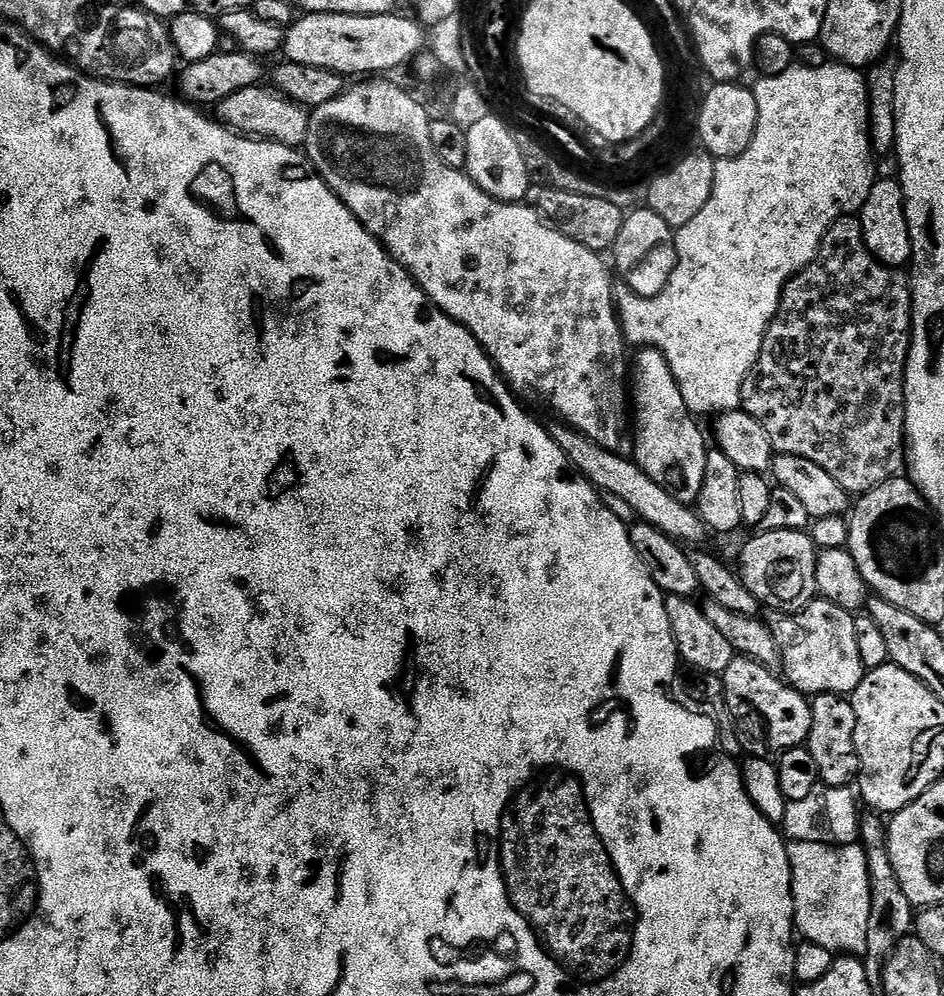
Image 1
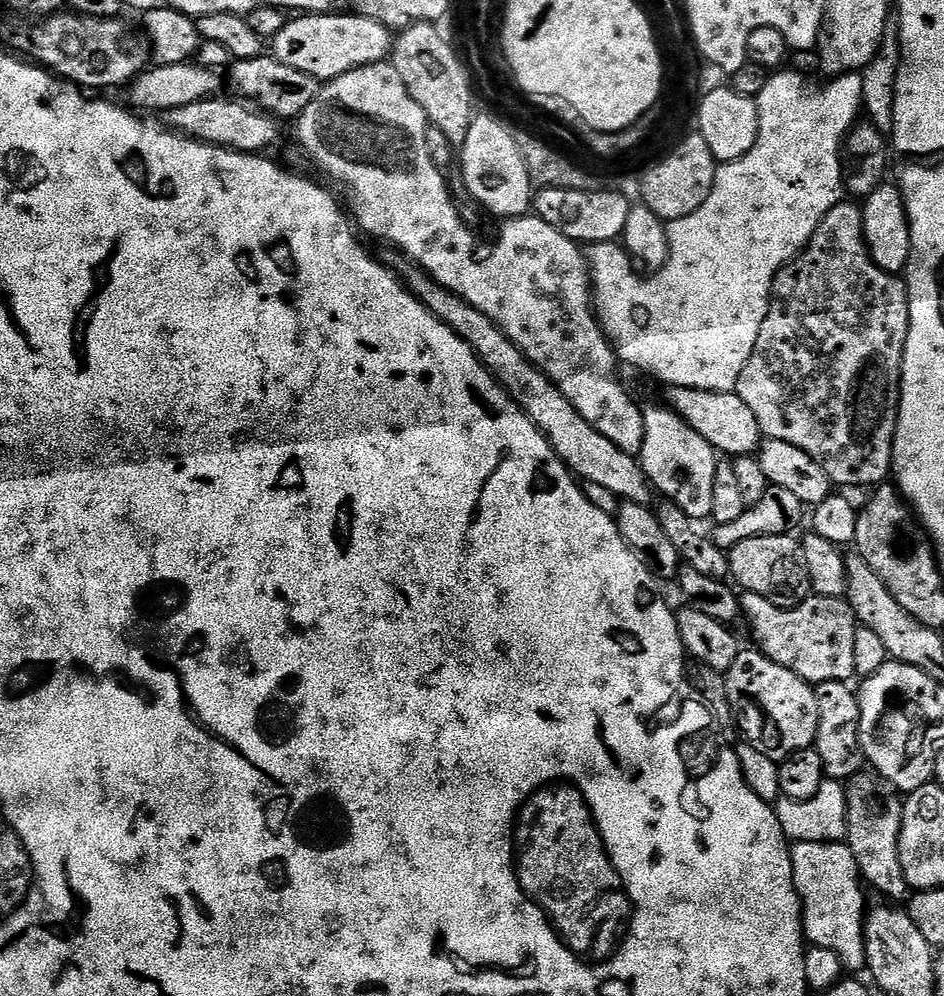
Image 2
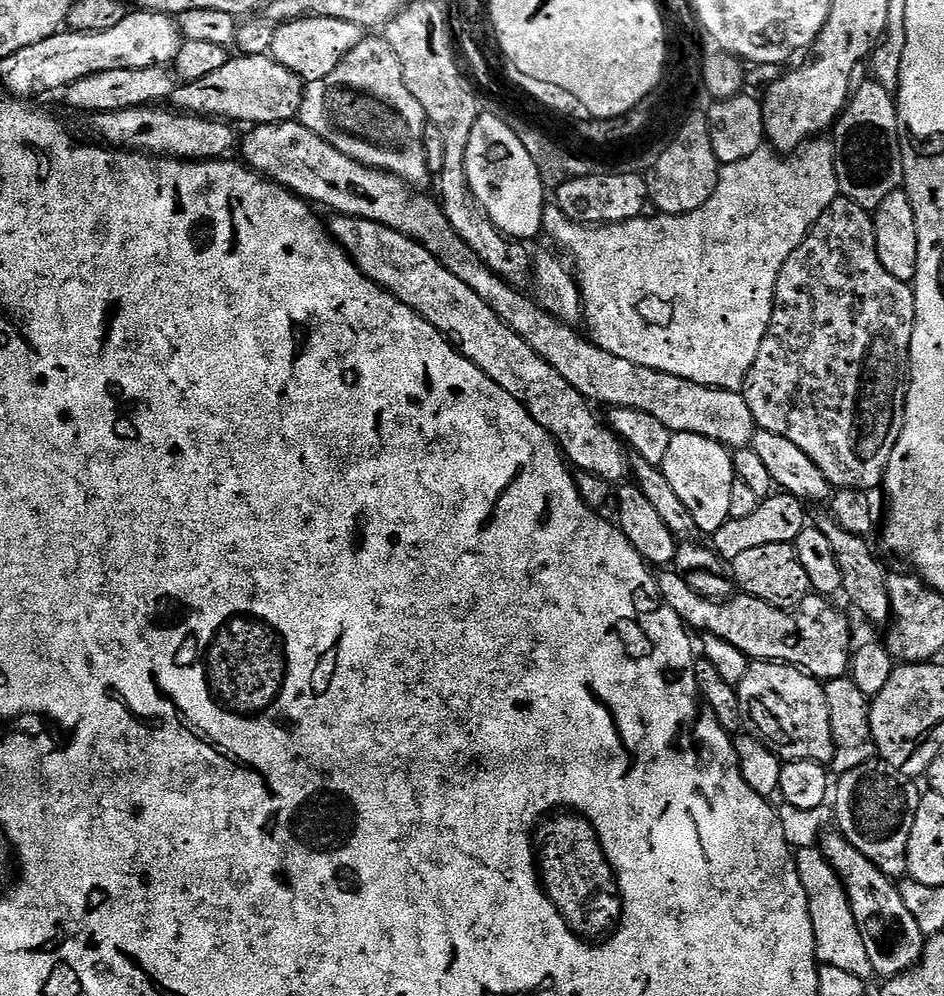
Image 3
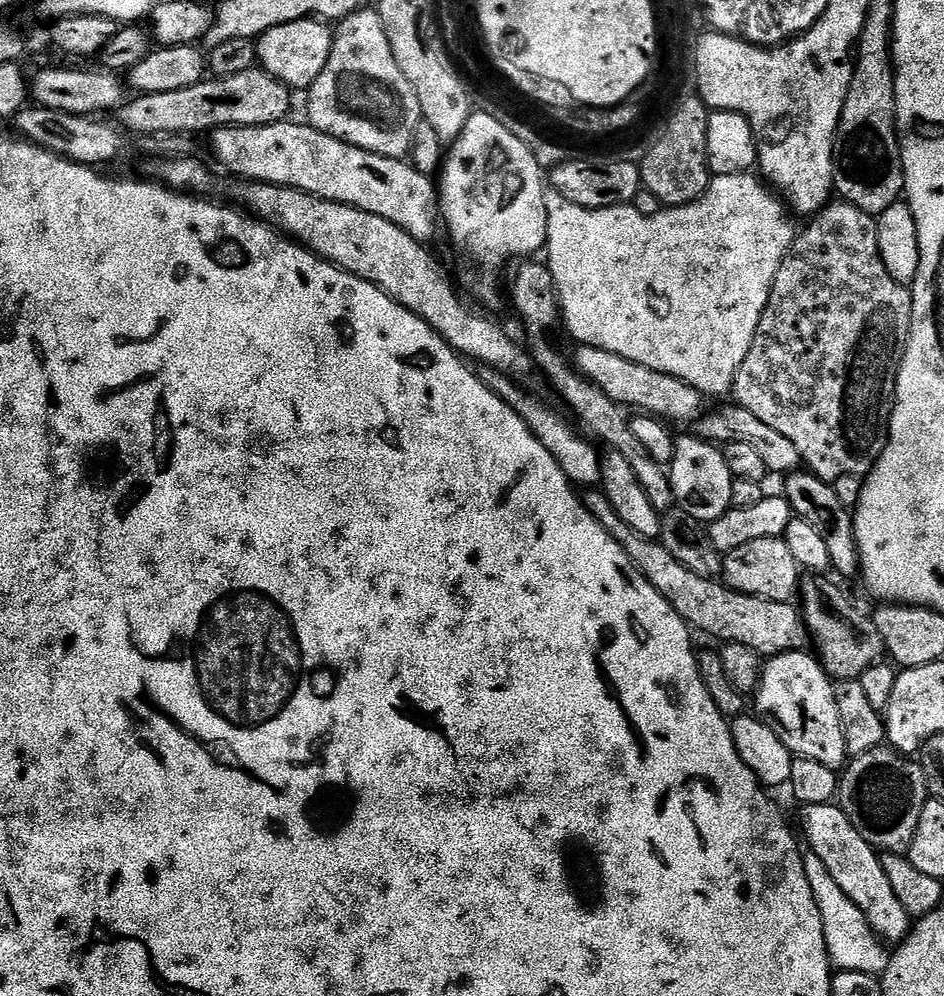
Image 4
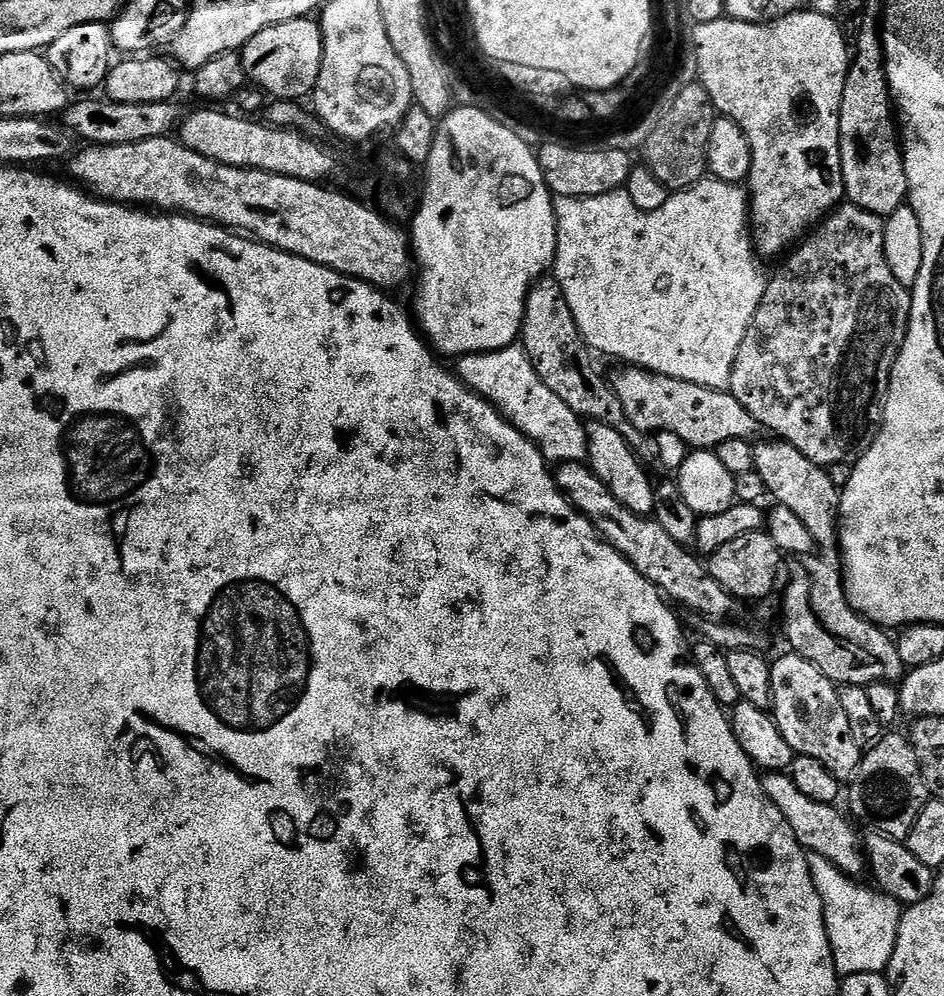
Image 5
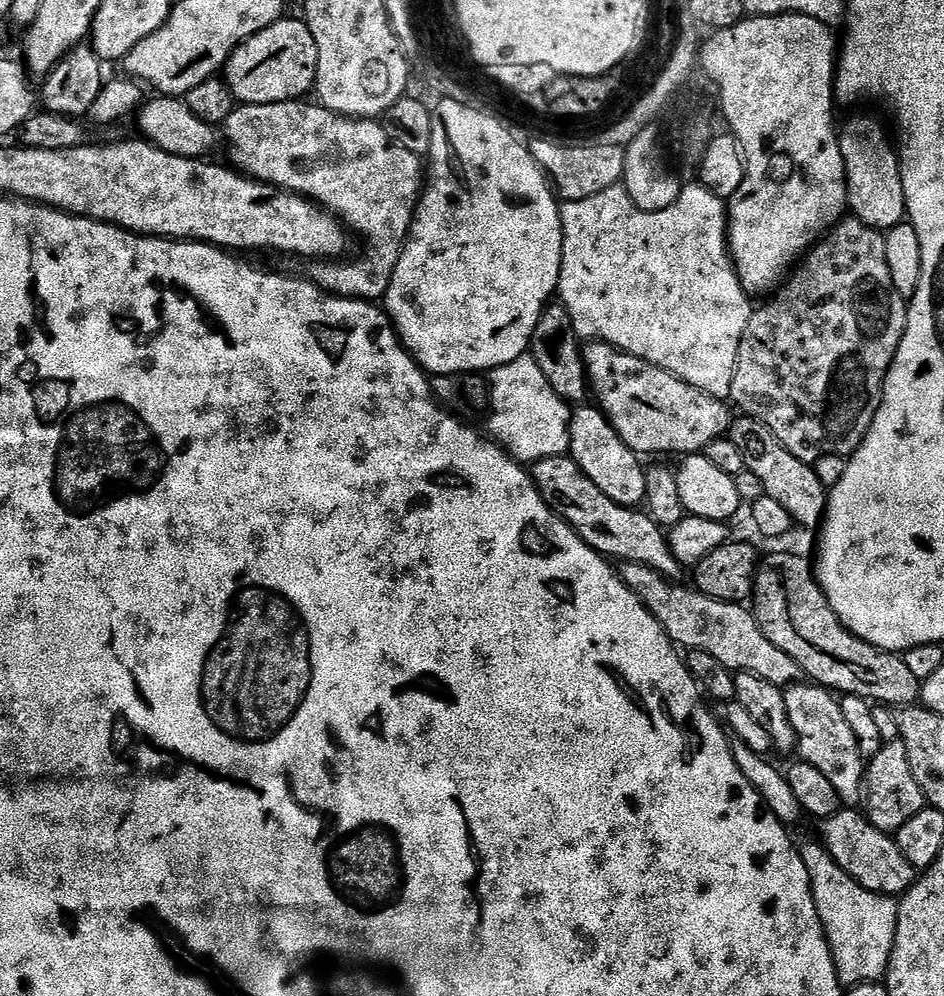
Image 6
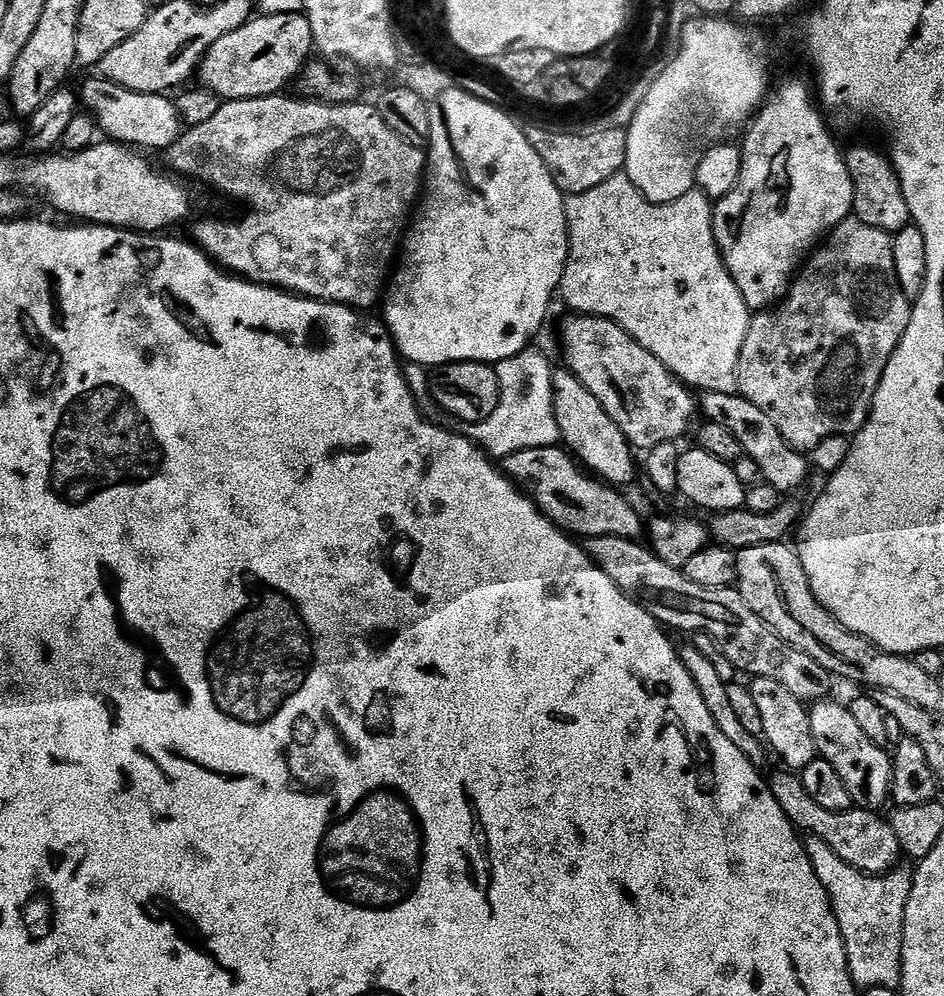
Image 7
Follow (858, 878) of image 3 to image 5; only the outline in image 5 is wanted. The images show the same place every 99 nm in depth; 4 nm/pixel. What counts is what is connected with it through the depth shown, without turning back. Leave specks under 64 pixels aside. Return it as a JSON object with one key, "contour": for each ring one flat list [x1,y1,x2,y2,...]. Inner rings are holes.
{"contour":[[769,772,763,777,762,783,769,804,779,810,786,822,790,822,790,830,794,830,794,838,805,852,821,856,845,877,860,878,856,876,863,872,865,875,866,852,862,840,856,837,856,832,852,829,853,821,843,811,840,813,836,804,823,804,814,802,814,798,806,798,806,794,794,786,791,775,784,772]]}

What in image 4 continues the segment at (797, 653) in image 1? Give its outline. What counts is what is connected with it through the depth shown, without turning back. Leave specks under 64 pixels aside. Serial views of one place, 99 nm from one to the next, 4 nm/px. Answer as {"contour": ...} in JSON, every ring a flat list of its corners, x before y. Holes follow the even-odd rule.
{"contour":[[592,490,583,497,584,505,588,513,599,522,607,532,624,547,624,552,630,558,630,562,640,573,674,606,678,615,688,623,689,629,697,633,705,632,708,636,720,640,724,644,741,644,750,646,761,658,781,656,783,652,793,651,802,634,802,616,795,603,774,602,763,600,757,596,747,596,729,588,727,584,716,578,699,576,694,570,686,570,670,550,660,543,659,539,647,540,640,536,610,506,603,491],[588,495,588,496,587,496],[697,628,697,629,696,629]]}

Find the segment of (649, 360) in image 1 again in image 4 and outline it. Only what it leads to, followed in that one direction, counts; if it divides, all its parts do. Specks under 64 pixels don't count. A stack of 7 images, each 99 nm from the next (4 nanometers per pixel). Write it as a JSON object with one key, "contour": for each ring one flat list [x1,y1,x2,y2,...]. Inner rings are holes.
{"contour":[[695,435,679,437,676,453,672,455,670,479,675,503,683,512,695,520,711,522,722,518,732,503,732,481,730,466,726,466,723,451,715,443,697,438]]}

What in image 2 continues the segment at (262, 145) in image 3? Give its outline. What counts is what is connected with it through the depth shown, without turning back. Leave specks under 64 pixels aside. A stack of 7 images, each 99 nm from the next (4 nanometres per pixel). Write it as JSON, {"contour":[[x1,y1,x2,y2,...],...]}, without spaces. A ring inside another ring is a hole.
{"contour":[[668,388,667,407,679,414,695,432,702,434,710,447,728,458,751,456,761,447,762,433,758,426,758,418,750,411,750,406,742,402,735,392,711,392,710,390,694,390,693,388]]}

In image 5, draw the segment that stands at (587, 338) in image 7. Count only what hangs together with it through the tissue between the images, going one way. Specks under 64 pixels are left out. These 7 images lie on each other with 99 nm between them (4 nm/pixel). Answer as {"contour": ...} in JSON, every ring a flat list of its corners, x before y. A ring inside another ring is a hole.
{"contour":[[631,366,621,367,616,377,611,377,612,389,616,392,618,402,622,402,622,410,626,418,636,429,645,434,657,432,673,432,686,442,692,450,715,450,718,445,727,440,751,441,752,435,758,432,755,418,744,409,742,402,734,398,731,391,718,388,698,386,692,382,682,382,669,376,659,376,656,372,647,372,644,368]]}

